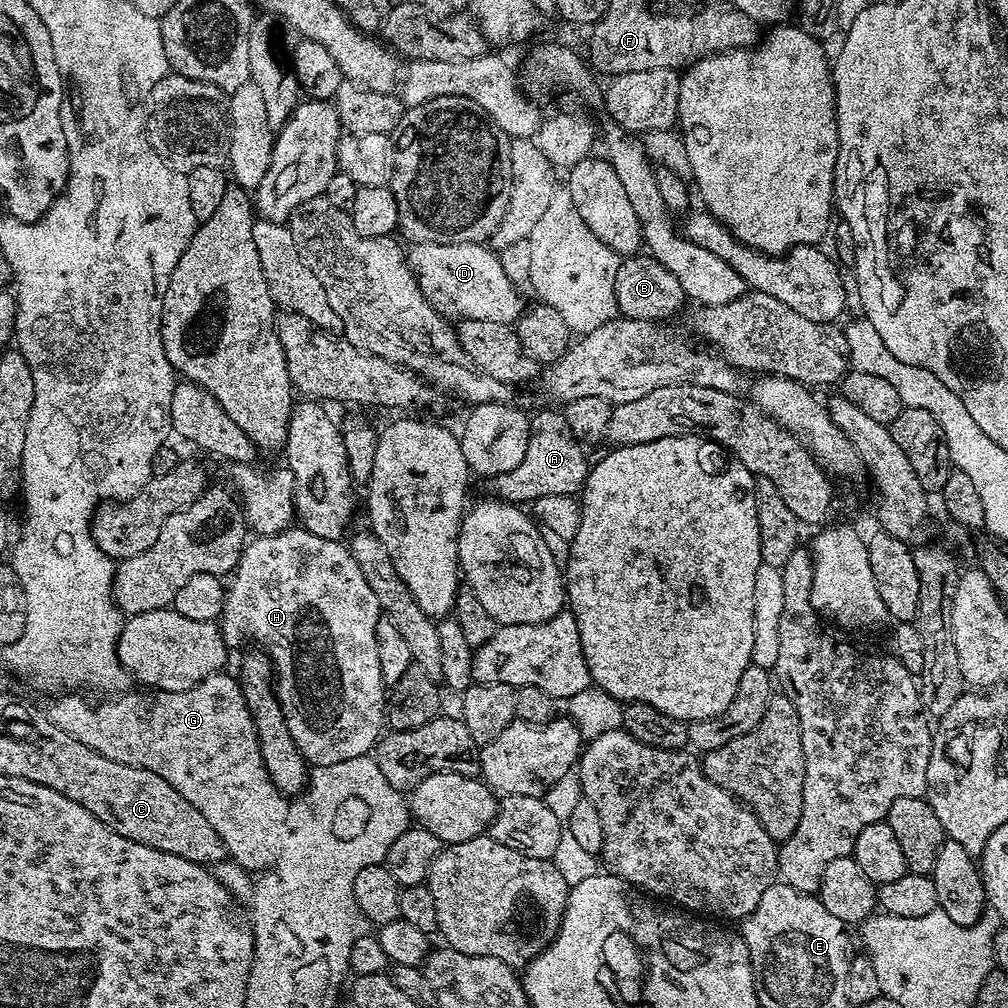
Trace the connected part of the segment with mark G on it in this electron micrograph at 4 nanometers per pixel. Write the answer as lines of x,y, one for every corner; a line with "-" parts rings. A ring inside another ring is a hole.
235,675
208,676
198,686
181,692
159,690
125,691
123,694
104,698
101,704
87,704
80,694
60,694
46,715
58,730
66,730
70,738
78,738
82,746
90,746
98,754
126,766
145,768
158,778
168,780
190,806
194,806
214,826
218,838
222,838
224,851
235,863
252,874
271,869
280,852
280,843
287,828
286,814
289,801
270,782
266,762
262,762
262,750
258,746
258,734
254,718
247,708
246,698

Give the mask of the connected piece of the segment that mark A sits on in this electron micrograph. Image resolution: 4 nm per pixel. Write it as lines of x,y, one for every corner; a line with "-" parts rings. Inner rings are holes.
547,407
531,417
532,436
526,446
526,458
522,458
514,470
491,477
493,497
517,506
528,506
533,500
547,498
549,494
576,496
583,489
590,467
590,460
584,457
585,445
574,438
574,430
570,430
563,411

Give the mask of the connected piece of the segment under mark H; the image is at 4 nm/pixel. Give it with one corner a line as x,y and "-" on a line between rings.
294,526
287,532
276,533
275,536
257,535
252,539
245,543
244,553
240,555
240,560
236,563
226,584
224,612
218,621
224,643
229,649
236,650
245,636
246,639
253,640
256,643
253,645
259,646
271,660
274,669
275,696
280,700
282,714
286,718
286,730
290,730
290,738
294,738
294,746
298,746
298,750
309,765
321,768
330,766
334,762
346,762
346,758
369,755
381,739
380,727
383,729
386,724
386,685
382,678
382,666
378,663
378,638
376,637
376,627
380,625
382,613
374,590
370,590
365,575
362,574
362,570
358,570
358,562
354,562
351,551
339,540
318,538
303,526

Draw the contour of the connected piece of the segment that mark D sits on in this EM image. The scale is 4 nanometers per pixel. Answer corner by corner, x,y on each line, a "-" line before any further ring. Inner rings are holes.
413,243
406,252
408,266
420,284
420,290
433,308
441,314
453,312
456,318
481,320
482,322
502,322
515,325
524,315
526,305
520,297
521,289
502,270
499,255
484,244
418,244

